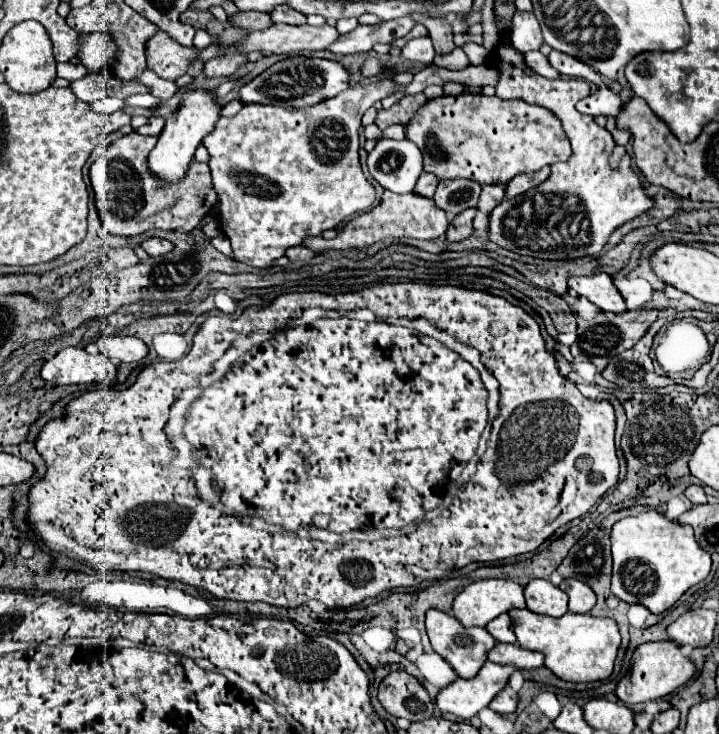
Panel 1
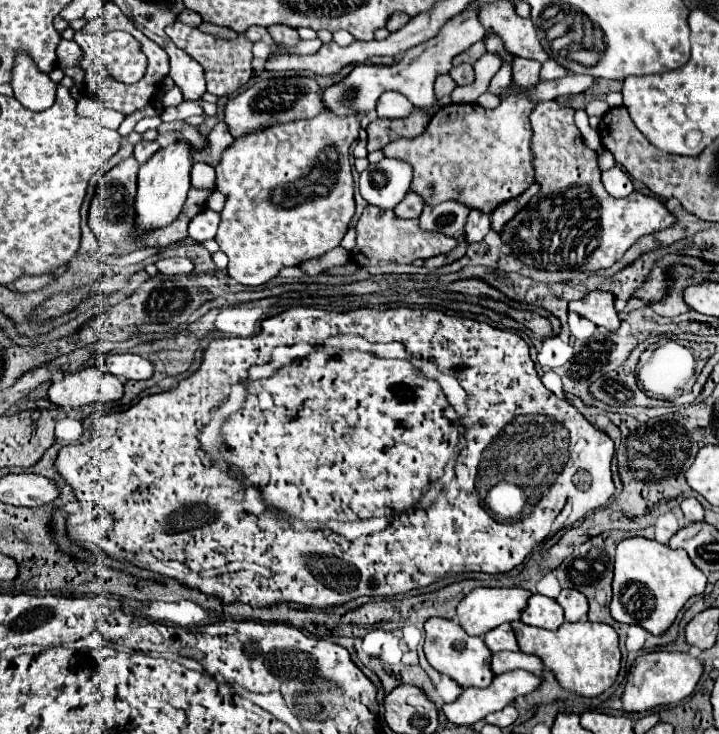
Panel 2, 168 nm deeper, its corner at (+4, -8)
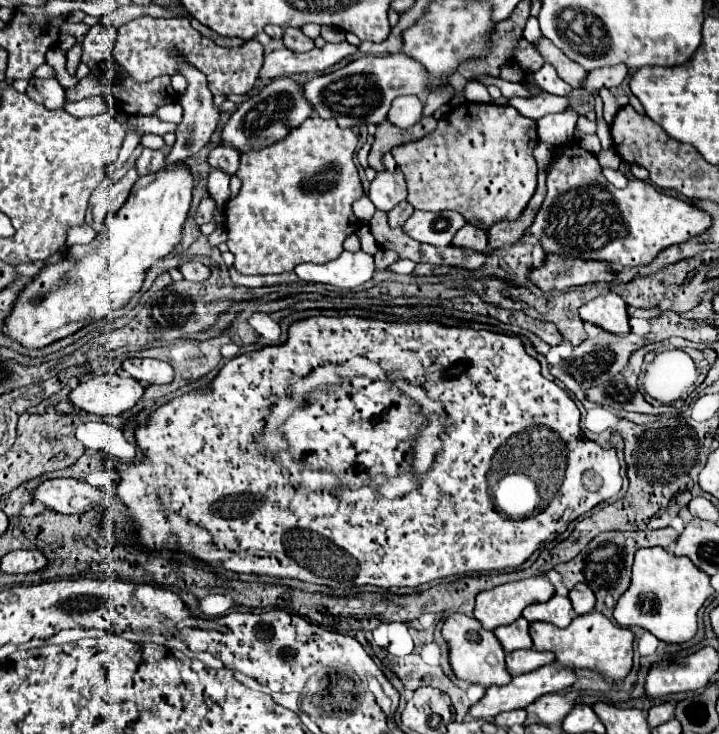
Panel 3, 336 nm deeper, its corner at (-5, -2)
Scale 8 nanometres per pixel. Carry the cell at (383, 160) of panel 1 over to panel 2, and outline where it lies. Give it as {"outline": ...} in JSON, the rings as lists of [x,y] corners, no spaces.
{"outline":[[[383,159],[361,173],[359,193],[369,205],[393,209],[409,193],[411,175],[411,167],[399,159]]]}

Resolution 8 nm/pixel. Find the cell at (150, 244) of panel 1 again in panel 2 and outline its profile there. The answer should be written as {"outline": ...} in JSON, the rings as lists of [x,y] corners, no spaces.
{"outline":[[[171,257],[171,259],[161,259],[155,263],[163,275],[187,275],[193,271],[193,263],[183,257]]]}

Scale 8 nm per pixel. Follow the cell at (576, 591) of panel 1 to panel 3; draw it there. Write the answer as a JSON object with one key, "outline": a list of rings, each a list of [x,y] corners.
{"outline":[[[578,583],[572,591],[570,591],[570,601],[572,601],[572,607],[574,607],[574,613],[576,615],[586,615],[590,611],[594,611],[594,593],[592,589],[586,585],[586,583]]]}

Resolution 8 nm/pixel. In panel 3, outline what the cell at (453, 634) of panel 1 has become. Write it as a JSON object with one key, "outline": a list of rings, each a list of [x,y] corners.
{"outline":[[[462,613],[450,615],[444,621],[442,637],[448,643],[448,661],[450,661],[450,667],[458,679],[464,679],[468,683],[480,683],[484,687],[506,685],[512,679],[504,665],[506,653],[500,645],[500,641],[496,639],[496,635],[492,631],[482,629],[480,621],[476,621],[474,617],[468,617]]]}

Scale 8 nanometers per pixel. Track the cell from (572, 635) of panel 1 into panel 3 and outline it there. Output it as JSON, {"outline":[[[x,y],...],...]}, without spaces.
{"outline":[[[596,611],[574,617],[566,629],[554,627],[552,623],[534,621],[530,623],[530,637],[534,641],[534,649],[552,651],[556,659],[566,667],[590,669],[612,681],[622,681],[632,669],[634,633],[630,629],[624,629],[612,623],[602,613],[596,613]]]}

